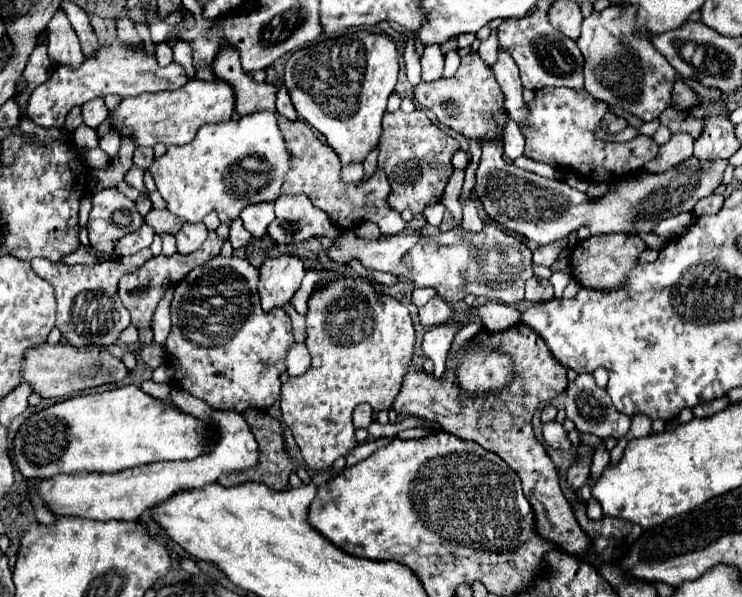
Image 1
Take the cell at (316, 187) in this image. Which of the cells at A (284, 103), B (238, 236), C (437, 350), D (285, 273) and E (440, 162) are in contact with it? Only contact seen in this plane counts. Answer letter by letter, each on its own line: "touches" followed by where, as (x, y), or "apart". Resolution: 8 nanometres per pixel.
A: touches (288, 118)
B: apart
C: apart
D: apart
E: touches (388, 192)

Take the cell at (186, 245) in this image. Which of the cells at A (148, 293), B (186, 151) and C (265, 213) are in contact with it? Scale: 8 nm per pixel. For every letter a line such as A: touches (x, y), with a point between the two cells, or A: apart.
A: touches (197, 249)
B: touches (193, 222)
C: apart

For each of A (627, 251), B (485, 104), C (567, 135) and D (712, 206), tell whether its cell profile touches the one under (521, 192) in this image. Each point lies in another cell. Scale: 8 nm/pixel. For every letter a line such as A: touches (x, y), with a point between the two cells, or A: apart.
A: touches (613, 233)
B: touches (491, 139)
C: touches (626, 175)
D: touches (699, 199)

